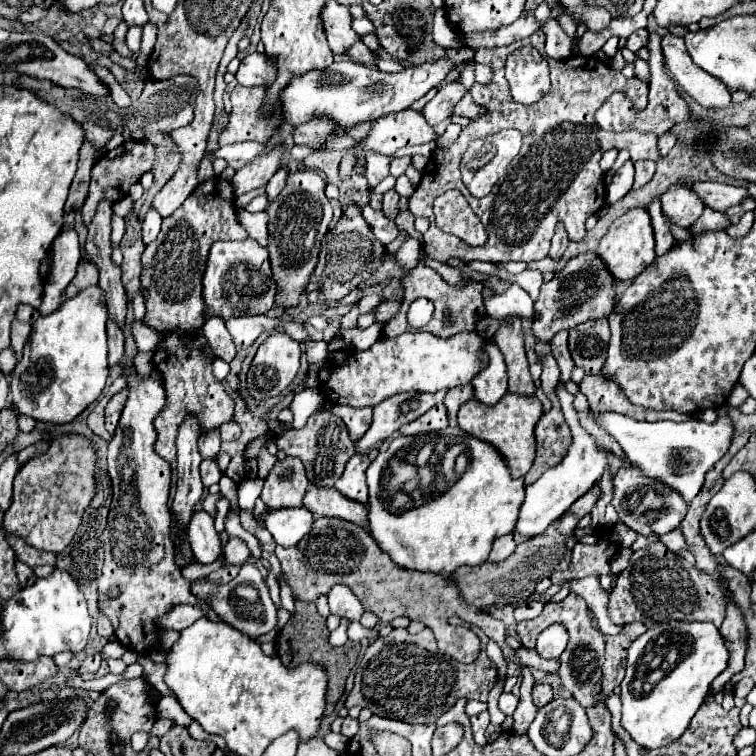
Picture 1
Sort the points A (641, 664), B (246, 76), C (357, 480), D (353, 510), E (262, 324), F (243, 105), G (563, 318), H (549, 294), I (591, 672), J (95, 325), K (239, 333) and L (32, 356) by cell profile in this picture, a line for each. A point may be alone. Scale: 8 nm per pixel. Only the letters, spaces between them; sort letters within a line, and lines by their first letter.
A
B
C
D
E K
F
G H
I
J L

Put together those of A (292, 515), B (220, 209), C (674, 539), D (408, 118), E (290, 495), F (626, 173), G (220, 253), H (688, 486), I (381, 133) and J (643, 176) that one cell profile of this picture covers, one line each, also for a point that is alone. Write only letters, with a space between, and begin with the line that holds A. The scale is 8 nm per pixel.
A
B
C
D I
E
F
G
H
J

